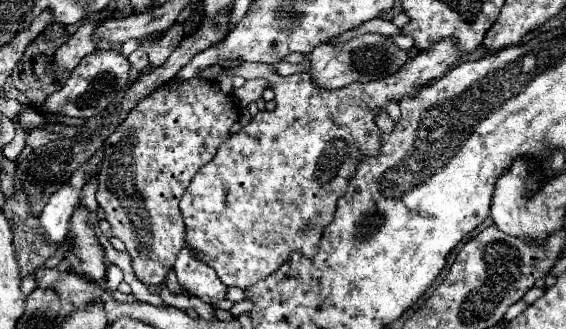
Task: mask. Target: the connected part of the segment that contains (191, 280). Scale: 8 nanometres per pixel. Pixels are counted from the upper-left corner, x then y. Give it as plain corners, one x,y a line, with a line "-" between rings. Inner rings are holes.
182,248
176,264
174,264
178,282
190,294
202,298
204,302
214,302
226,298
228,286
222,284
216,270
212,270
206,262
202,262
190,248

